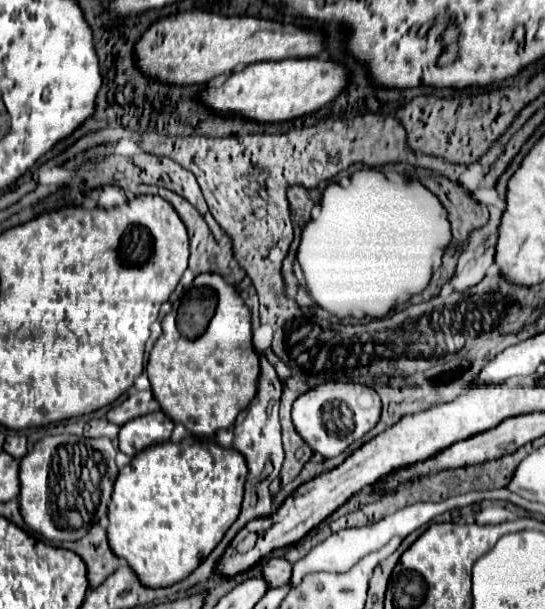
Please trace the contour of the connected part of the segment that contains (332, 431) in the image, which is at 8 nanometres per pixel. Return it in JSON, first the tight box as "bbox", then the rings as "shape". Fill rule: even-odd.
{"bbox":[293,382,381,458],"shape":[[[325,382],[305,394],[301,394],[293,404],[293,424],[301,438],[319,452],[323,458],[339,456],[349,444],[363,438],[381,416],[381,400],[377,392],[365,384],[357,382]]]}

